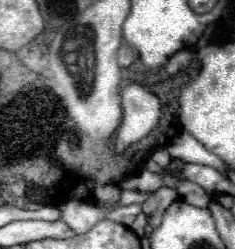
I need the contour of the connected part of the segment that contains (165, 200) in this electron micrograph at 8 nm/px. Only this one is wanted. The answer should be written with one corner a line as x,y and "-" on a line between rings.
166,185
160,187
158,191
150,193
150,197
142,203
142,211
148,219
148,225
152,229
156,229
162,223
162,215
164,211
178,199
178,191
176,189
168,189

